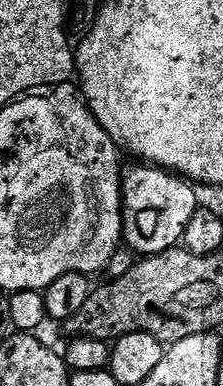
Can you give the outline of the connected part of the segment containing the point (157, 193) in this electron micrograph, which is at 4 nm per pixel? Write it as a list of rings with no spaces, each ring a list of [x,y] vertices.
[[[135,163],[132,166],[132,169],[122,170],[122,184],[143,185],[143,189],[126,194],[122,240],[135,255],[152,257],[167,249],[174,249],[182,242],[185,227],[189,227],[189,219],[193,219],[195,210],[200,208],[197,189],[186,177],[168,173],[165,169],[156,169],[154,165]]]

